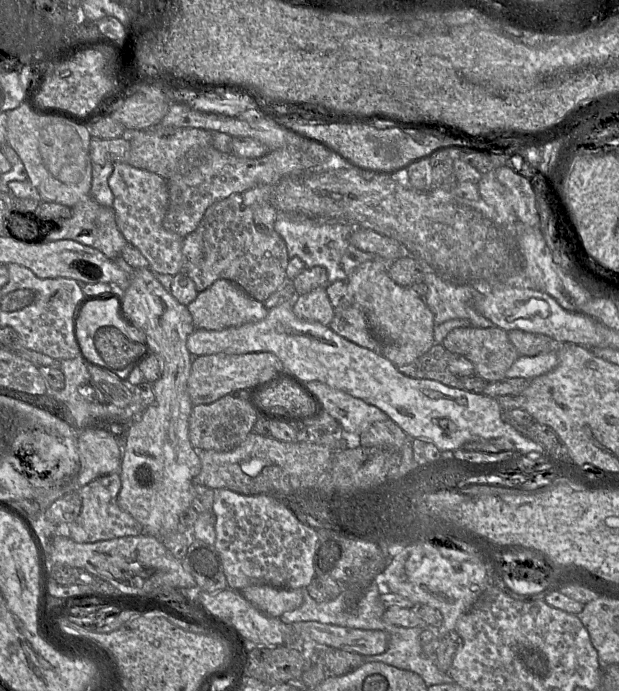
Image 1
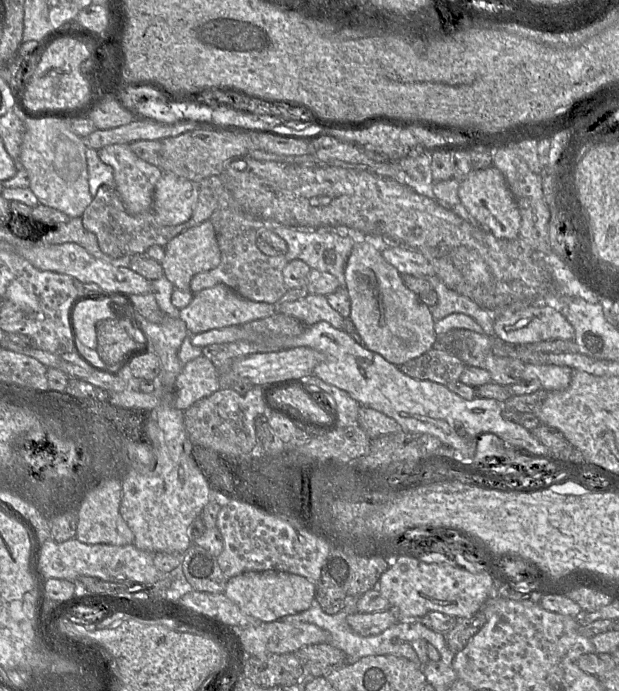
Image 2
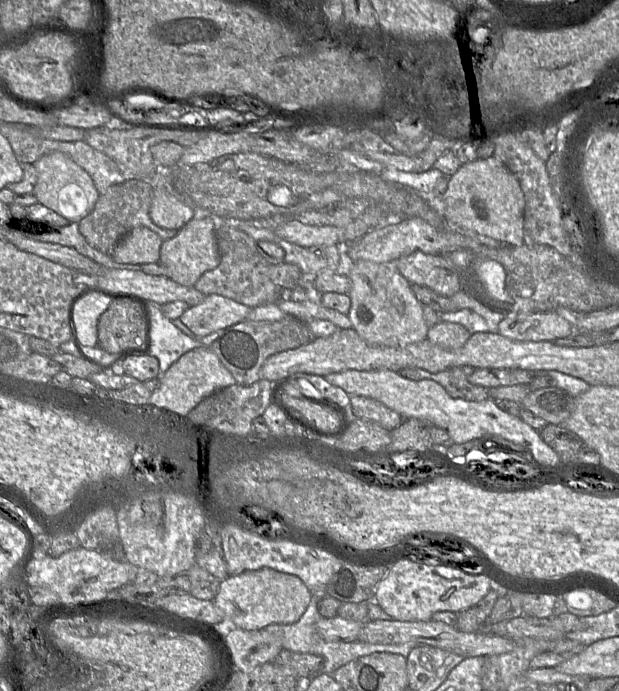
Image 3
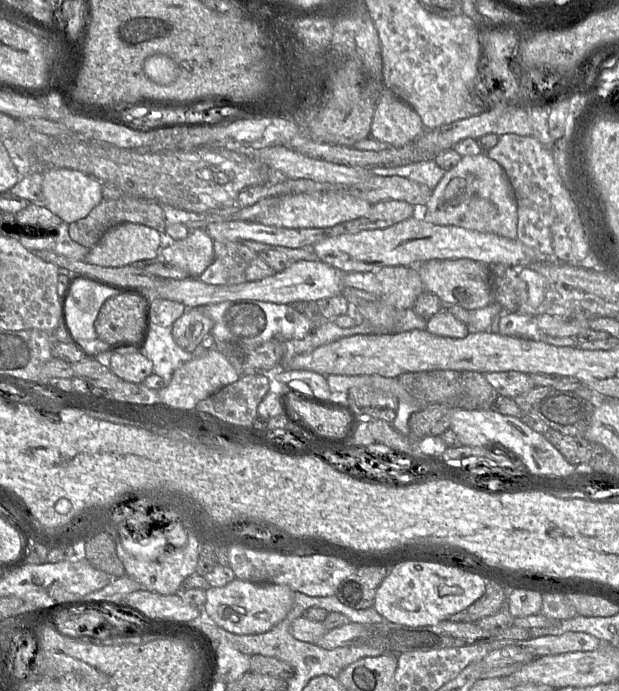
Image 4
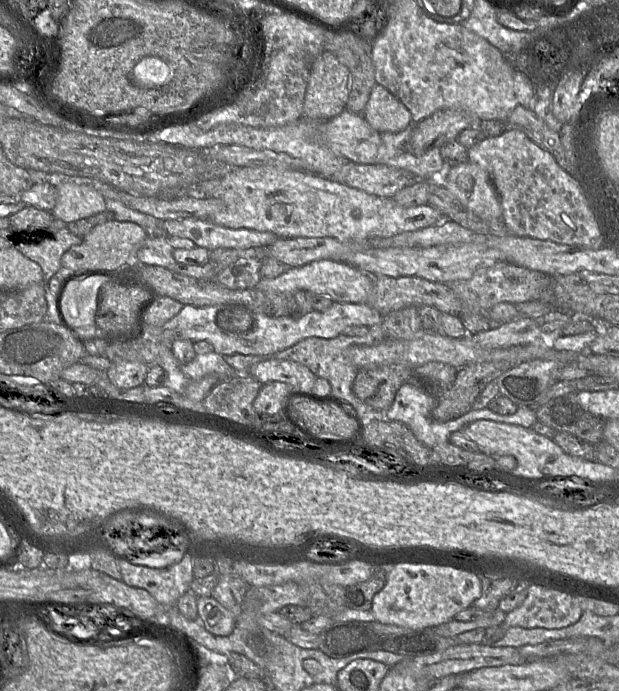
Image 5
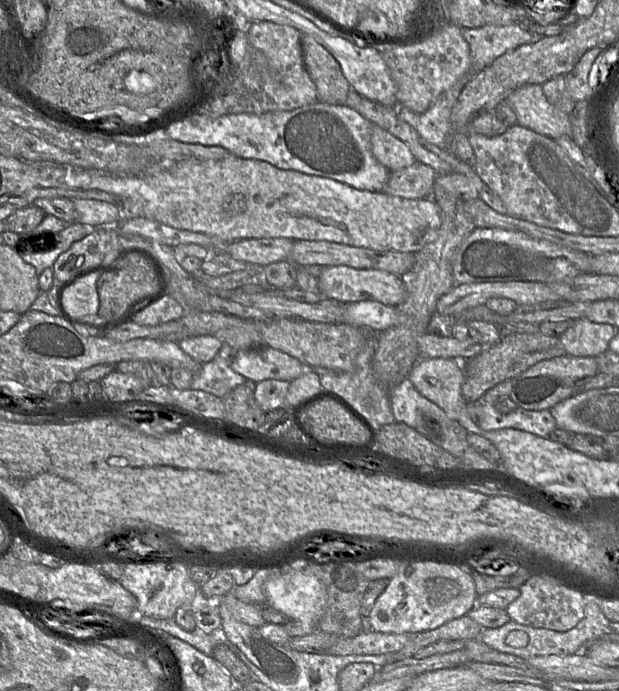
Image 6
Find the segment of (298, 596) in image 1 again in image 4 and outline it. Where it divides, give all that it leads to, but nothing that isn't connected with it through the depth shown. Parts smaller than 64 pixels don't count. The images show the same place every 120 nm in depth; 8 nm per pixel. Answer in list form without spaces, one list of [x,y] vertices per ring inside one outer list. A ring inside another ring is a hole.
[[[235,578],[223,587],[209,587],[203,612],[216,625],[236,635],[267,632],[283,621],[293,608],[294,592],[286,585],[253,583]]]

